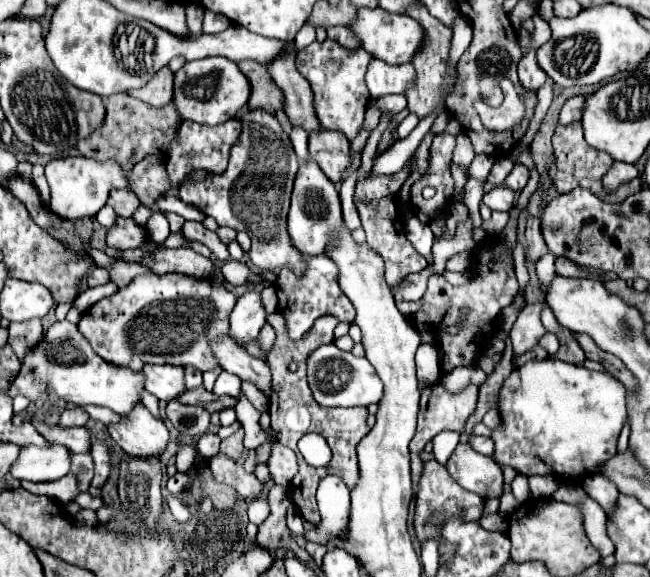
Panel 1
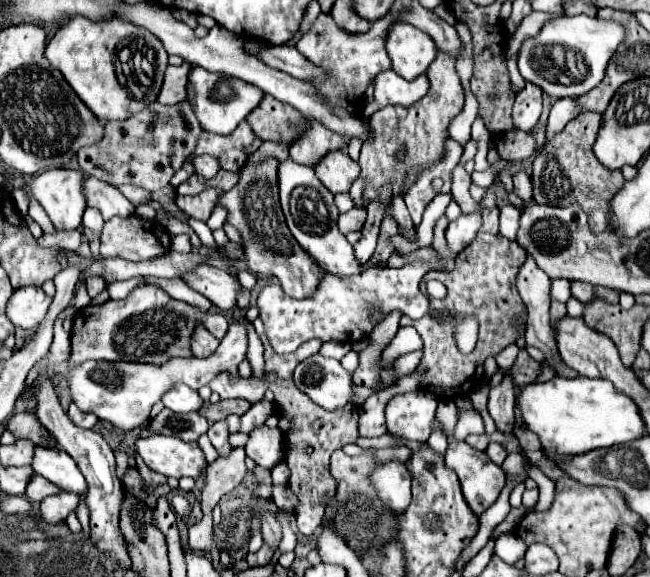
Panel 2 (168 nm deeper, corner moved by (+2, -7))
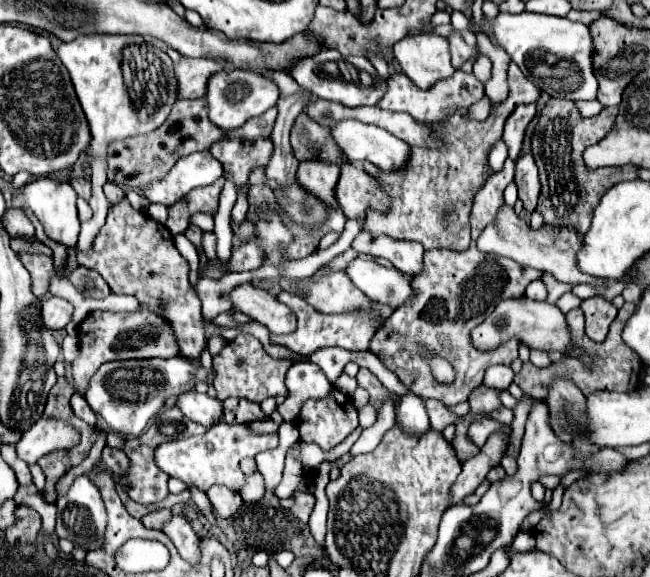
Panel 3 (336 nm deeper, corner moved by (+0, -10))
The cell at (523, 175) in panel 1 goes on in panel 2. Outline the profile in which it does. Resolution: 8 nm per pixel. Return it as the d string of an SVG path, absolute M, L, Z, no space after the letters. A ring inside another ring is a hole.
M520 171L520 173L514 175L514 193L522 201L528 201L532 197L532 181L530 181L530 177L524 171Z

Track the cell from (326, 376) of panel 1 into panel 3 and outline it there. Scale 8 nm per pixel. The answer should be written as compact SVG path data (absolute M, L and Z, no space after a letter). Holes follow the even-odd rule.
M294 362L286 374L286 388L290 396L278 408L286 422L295 422L300 406L310 398L324 398L332 390L332 384L316 364Z

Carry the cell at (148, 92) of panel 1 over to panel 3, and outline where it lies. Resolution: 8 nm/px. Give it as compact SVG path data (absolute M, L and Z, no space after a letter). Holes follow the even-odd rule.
M182 58L176 64L180 98L202 98L212 74L220 72L220 64L210 58Z

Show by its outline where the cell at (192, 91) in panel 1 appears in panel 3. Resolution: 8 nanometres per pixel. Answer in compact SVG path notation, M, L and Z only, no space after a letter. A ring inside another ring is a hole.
M222 70L210 78L206 100L210 104L210 120L222 130L232 130L240 128L246 120L260 116L268 108L276 106L278 96L280 90L276 90L276 84L268 82L266 78L260 78L260 74L252 74L248 70Z

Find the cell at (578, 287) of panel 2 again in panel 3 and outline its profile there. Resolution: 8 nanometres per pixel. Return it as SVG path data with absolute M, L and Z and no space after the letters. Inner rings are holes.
M594 296L584 300L584 304L580 306L584 316L586 316L586 334L596 340L596 342L604 342L608 328L612 324L612 320L616 318L616 308L612 306L612 302Z

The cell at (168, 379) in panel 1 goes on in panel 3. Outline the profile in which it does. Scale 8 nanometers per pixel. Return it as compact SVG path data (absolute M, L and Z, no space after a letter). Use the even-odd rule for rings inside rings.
M196 390L182 394L178 398L178 408L186 418L206 428L214 426L216 418L222 418L222 402L218 398L210 398L208 394L198 394Z

